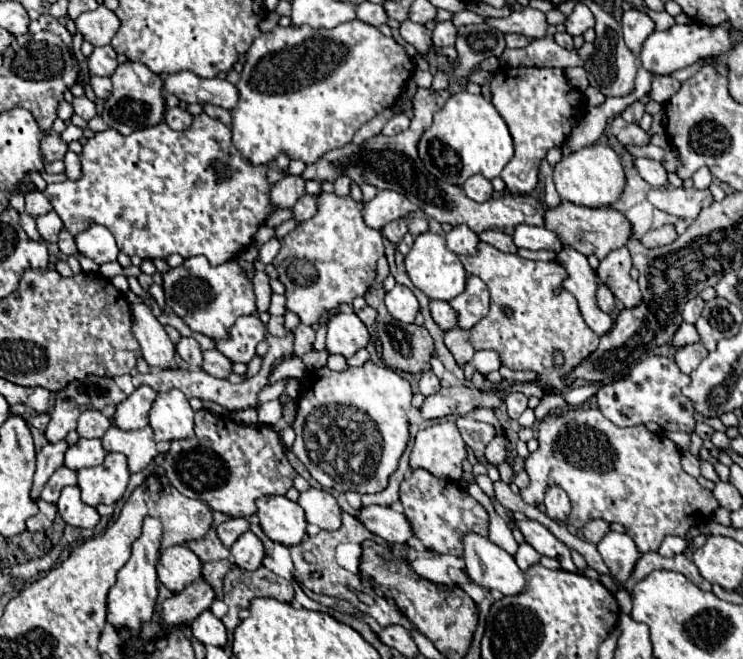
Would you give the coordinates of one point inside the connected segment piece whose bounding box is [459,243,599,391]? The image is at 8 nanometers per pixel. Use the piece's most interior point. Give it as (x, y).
(540, 322)

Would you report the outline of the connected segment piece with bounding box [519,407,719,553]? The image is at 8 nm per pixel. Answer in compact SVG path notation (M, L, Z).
M567 407L555 415L539 421L539 449L529 455L525 461L525 469L529 473L531 483L519 491L521 499L529 505L543 503L543 495L547 485L555 483L563 487L571 499L571 515L569 523L575 529L581 529L585 523L593 519L615 521L625 527L625 533L631 535L639 553L657 551L663 537L679 535L685 537L689 527L699 521L709 521L719 507L713 493L699 485L697 479L687 475L681 467L681 451L677 445L659 433L647 431L643 425L621 429L611 423L599 409L591 407Z

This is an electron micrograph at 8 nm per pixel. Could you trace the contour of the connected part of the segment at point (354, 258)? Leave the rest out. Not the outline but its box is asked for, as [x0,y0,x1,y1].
[273,193,383,325]

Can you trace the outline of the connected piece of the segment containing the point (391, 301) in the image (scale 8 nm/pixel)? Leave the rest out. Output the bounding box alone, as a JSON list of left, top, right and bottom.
[385,283,419,323]

